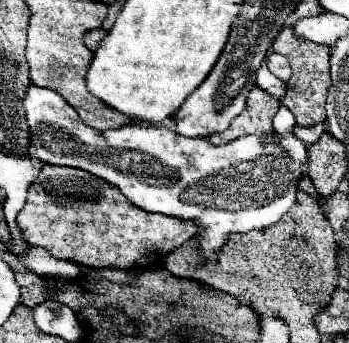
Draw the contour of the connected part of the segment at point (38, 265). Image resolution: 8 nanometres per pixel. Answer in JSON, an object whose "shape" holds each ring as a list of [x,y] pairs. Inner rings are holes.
{"shape":[[[30,248],[28,254],[18,256],[28,270],[48,278],[48,276],[64,276],[64,278],[76,278],[78,276],[78,266],[74,262],[68,260],[58,260],[52,254],[48,254],[44,248]]]}

